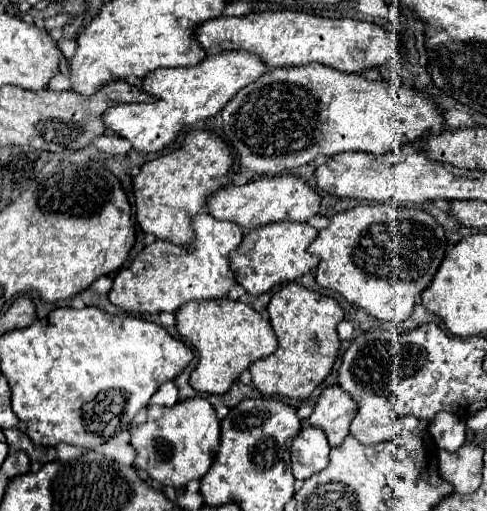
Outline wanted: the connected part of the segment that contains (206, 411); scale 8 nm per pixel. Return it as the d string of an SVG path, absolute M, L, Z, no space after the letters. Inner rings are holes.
M204 397L184 399L178 401L174 407L148 407L148 419L142 425L130 429L132 447L136 449L136 467L144 469L152 479L160 481L162 485L172 485L176 489L184 487L192 479L200 479L214 463L214 457L220 449L220 419L216 417L214 407Z

